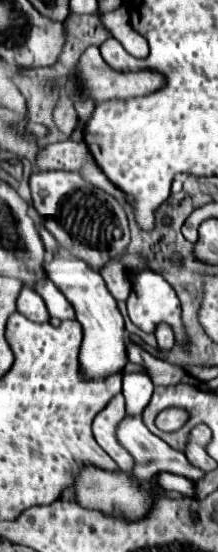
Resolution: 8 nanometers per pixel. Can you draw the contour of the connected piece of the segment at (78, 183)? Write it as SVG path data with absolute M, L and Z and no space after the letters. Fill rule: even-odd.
M33 172L29 184L33 206L41 216L41 224L73 258L79 258L91 268L101 270L109 260L123 254L129 246L129 220L123 206L111 194L87 184L79 172Z

